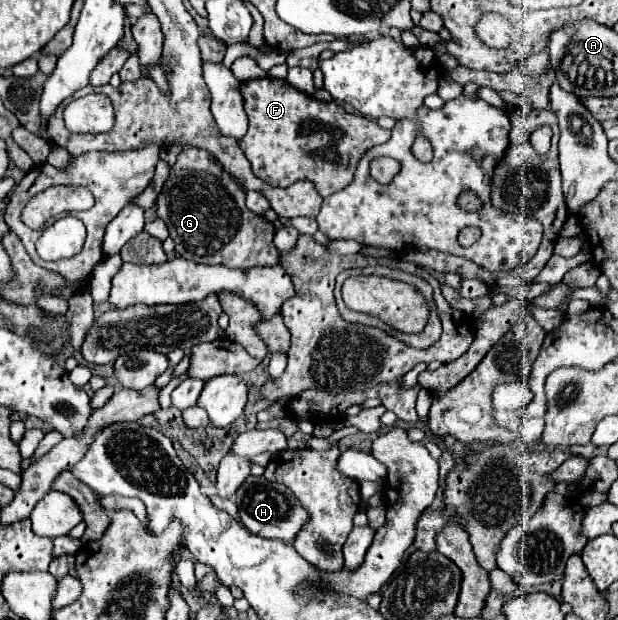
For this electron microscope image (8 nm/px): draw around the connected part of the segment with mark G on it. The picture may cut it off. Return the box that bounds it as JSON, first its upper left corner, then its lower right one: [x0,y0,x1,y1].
[157,145,281,269]

